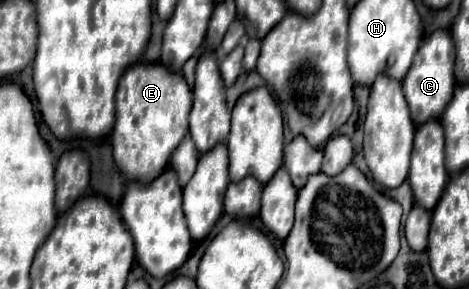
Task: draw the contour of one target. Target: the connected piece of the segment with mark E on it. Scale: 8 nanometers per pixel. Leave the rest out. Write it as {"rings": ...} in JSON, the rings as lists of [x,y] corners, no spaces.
{"rings":[[[134,63],[120,77],[116,121],[112,127],[114,161],[130,181],[148,181],[168,165],[172,151],[188,133],[192,93],[182,73],[162,63]]]}

